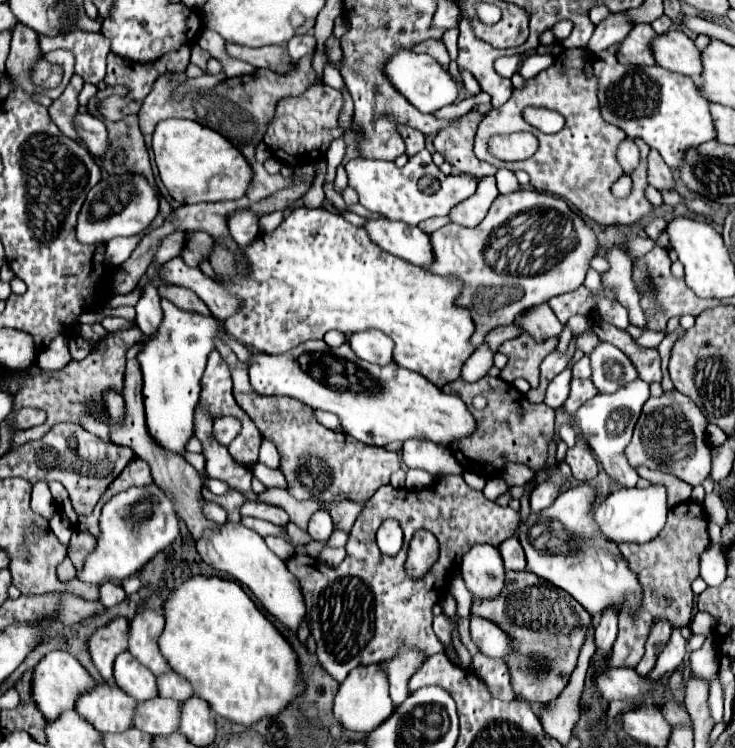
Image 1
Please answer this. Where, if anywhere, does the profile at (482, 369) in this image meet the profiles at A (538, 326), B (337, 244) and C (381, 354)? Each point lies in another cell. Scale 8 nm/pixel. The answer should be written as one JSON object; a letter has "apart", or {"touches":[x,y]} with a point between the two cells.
{"A":"apart","B":{"touches":[465,362]},"C":"apart"}

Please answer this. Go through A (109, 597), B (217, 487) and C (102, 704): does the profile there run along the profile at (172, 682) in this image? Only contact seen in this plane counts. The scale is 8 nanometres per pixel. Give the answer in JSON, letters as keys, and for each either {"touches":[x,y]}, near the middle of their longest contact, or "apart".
{"A":"apart","B":"apart","C":"apart"}

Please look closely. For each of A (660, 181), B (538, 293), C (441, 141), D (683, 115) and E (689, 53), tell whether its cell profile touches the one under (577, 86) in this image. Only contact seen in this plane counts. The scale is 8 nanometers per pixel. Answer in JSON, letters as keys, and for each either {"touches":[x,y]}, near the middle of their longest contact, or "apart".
{"A":{"touches":[647,167]},"B":{"touches":[555,195]},"C":{"touches":[473,146]},"D":{"touches":[599,102]},"E":"apart"}

